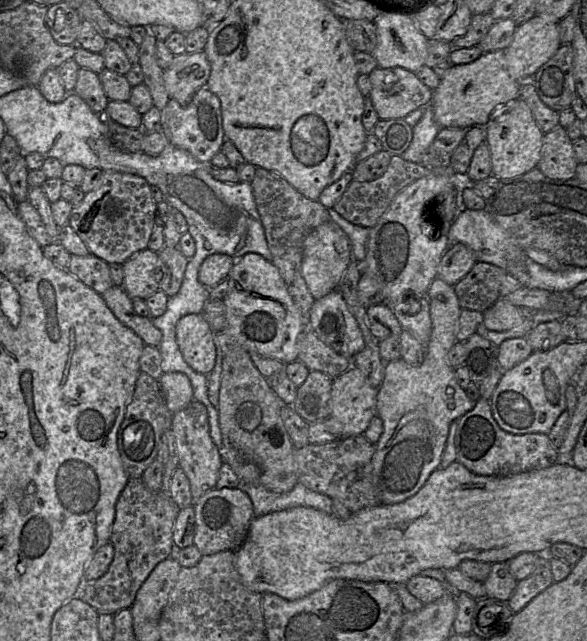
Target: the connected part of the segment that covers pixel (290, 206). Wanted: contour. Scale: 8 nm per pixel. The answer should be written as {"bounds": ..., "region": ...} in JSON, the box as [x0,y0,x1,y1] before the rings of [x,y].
{"bounds":[250,167,331,327],"region":[[[256,167],[254,178],[250,183],[268,247],[273,255],[272,263],[278,268],[290,295],[309,327],[310,311],[316,299],[310,293],[302,275],[303,245],[314,228],[331,220],[329,211],[319,201],[305,197],[274,171]]]}

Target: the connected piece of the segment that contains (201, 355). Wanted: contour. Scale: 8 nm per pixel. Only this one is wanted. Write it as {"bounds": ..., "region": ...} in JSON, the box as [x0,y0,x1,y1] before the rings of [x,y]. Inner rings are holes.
{"bounds":[176,314,216,375],"region":[[[188,314],[176,325],[176,338],[185,361],[195,371],[207,375],[216,362],[215,334],[202,314]]]}

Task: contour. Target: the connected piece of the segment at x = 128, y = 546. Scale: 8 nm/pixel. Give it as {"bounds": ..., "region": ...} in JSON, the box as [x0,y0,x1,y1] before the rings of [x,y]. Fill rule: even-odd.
{"bounds":[79,478,179,615],"region":[[[129,478],[115,505],[109,541],[114,548],[113,560],[104,575],[82,584],[79,597],[99,614],[115,615],[122,609],[129,609],[155,566],[170,558],[174,544],[173,528],[179,510],[170,494],[150,490],[142,478]]]}

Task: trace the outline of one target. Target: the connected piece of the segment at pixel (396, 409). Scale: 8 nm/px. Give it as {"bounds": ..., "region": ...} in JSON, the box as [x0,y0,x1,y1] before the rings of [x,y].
{"bounds":[372,277,477,505],"region":[[[436,277],[426,297],[430,305],[432,331],[425,347],[423,362],[419,366],[411,366],[402,358],[387,362],[383,382],[377,393],[376,409],[383,422],[383,432],[375,444],[372,467],[379,501],[385,505],[403,502],[422,488],[431,473],[440,467],[451,423],[471,411],[477,403],[460,387],[455,377],[455,369],[448,362],[448,353],[457,342],[458,322],[462,311],[454,287]]]}

